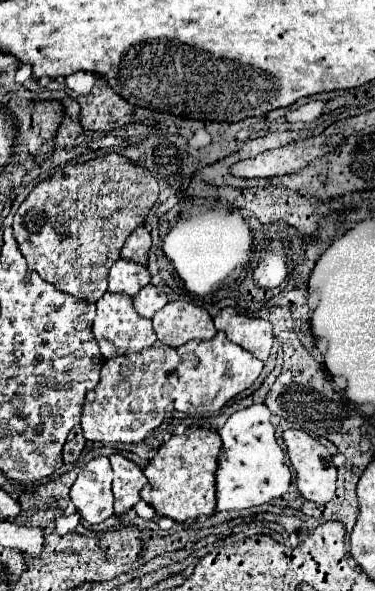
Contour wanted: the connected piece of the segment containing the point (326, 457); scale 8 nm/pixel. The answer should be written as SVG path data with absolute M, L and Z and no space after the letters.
M285 430L283 442L287 446L289 460L295 468L295 474L297 474L299 492L315 504L325 504L325 502L333 500L335 498L335 484L337 484L337 468L333 466L333 456L329 454L329 450L303 430Z

